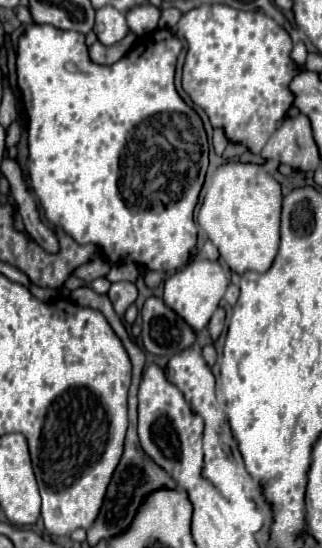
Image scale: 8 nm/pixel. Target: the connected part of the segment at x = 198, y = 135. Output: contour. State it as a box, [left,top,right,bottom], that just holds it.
[17,24,209,272]

